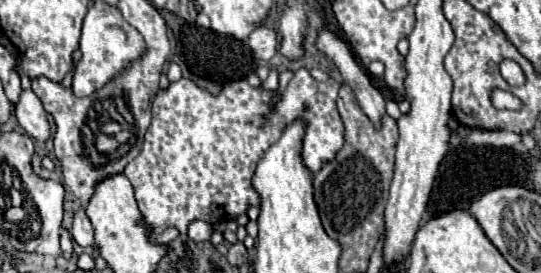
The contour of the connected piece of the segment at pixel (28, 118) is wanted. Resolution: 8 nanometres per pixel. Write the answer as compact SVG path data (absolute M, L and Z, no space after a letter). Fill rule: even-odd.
M32 90L22 92L16 106L16 120L30 138L36 138L38 142L46 142L50 138L50 122L46 118L42 102Z

